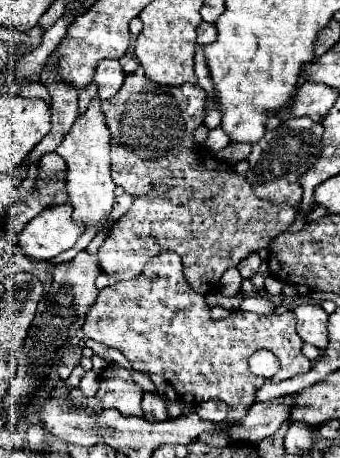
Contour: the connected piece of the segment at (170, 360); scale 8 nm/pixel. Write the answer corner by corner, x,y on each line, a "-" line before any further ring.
162,251
154,255
138,277
102,289
86,313
82,331
84,337
122,351
136,371
160,373
174,387
178,397
192,407
198,407
210,399
224,401
228,405
228,421
238,421
238,417
246,413
246,409
254,403
254,393
264,381
262,377
256,377
248,371
248,357
256,349
270,349
280,361
280,371
270,381
290,379
312,369
312,361
302,353
304,341
296,333
296,317
292,311
270,317
248,311
232,311
226,319
212,319
210,305
206,305
202,293
190,289
188,281
184,279
182,257
174,251

